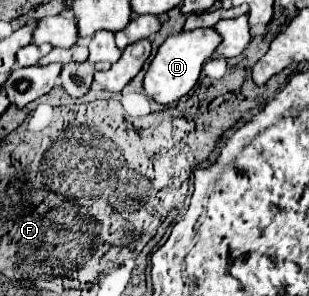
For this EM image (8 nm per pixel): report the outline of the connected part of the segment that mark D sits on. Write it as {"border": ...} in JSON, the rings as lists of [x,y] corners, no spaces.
{"border":[[[200,28],[190,32],[180,32],[176,36],[168,36],[164,44],[158,48],[150,68],[144,76],[144,92],[158,104],[178,102],[180,96],[186,96],[194,84],[198,82],[202,64],[212,56],[216,46],[220,44],[220,36],[214,28]]]}

